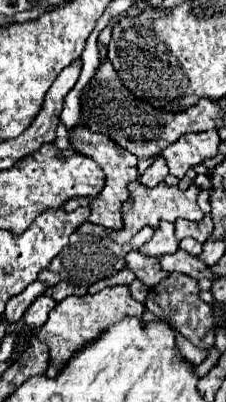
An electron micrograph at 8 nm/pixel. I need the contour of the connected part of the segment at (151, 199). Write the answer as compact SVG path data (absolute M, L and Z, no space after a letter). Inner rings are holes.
M132 181L130 183L130 199L124 203L124 209L122 209L122 213L124 213L124 229L122 231L108 231L108 229L104 229L104 227L100 227L100 225L92 225L92 223L84 223L80 229L78 229L78 233L88 233L88 235L98 235L98 237L102 237L102 235L110 235L110 239L112 241L116 241L116 243L128 243L142 227L146 227L146 225L150 225L150 227L158 227L158 223L160 221L170 221L170 223L174 223L176 219L188 219L188 221L202 221L204 219L204 213L200 211L200 207L198 207L198 195L200 195L200 187L198 185L192 185L188 191L180 191L178 187L170 187L170 185L166 185L166 183L160 183L160 185L156 185L156 187L152 187L152 189L148 189L148 187L144 187L140 181Z

